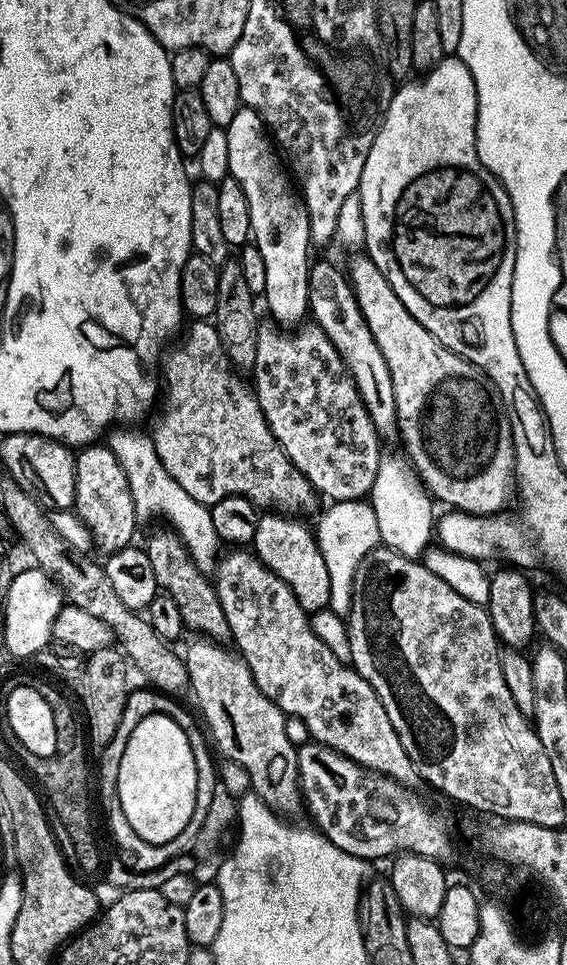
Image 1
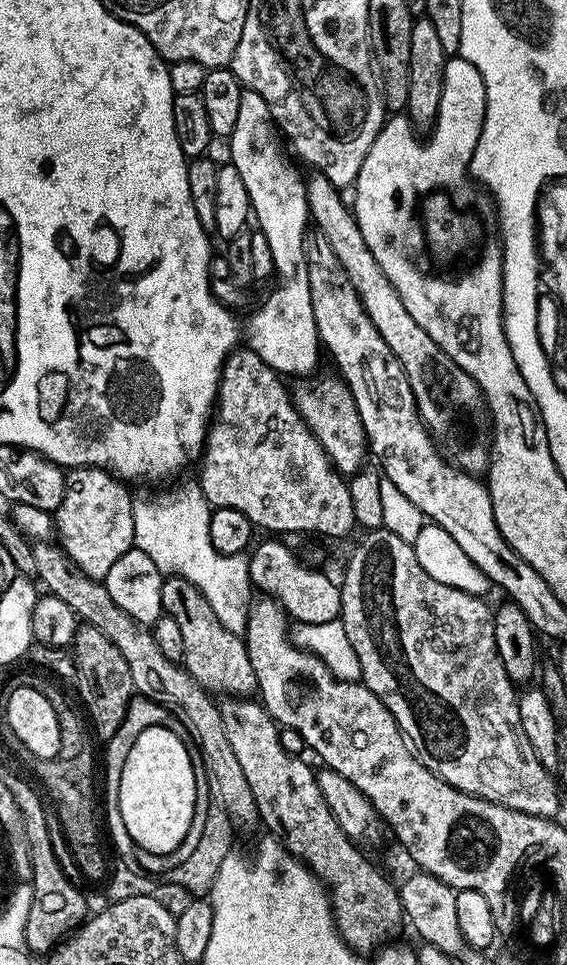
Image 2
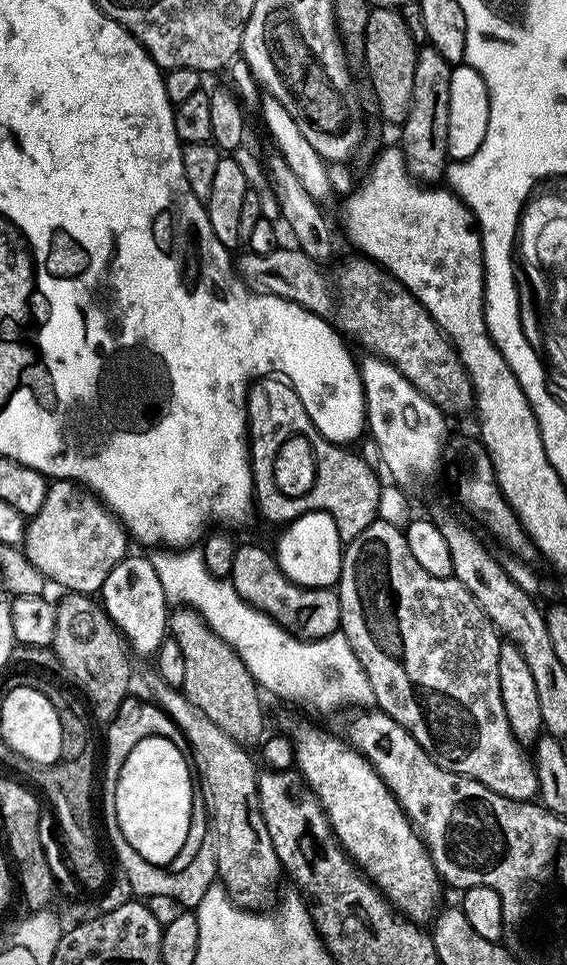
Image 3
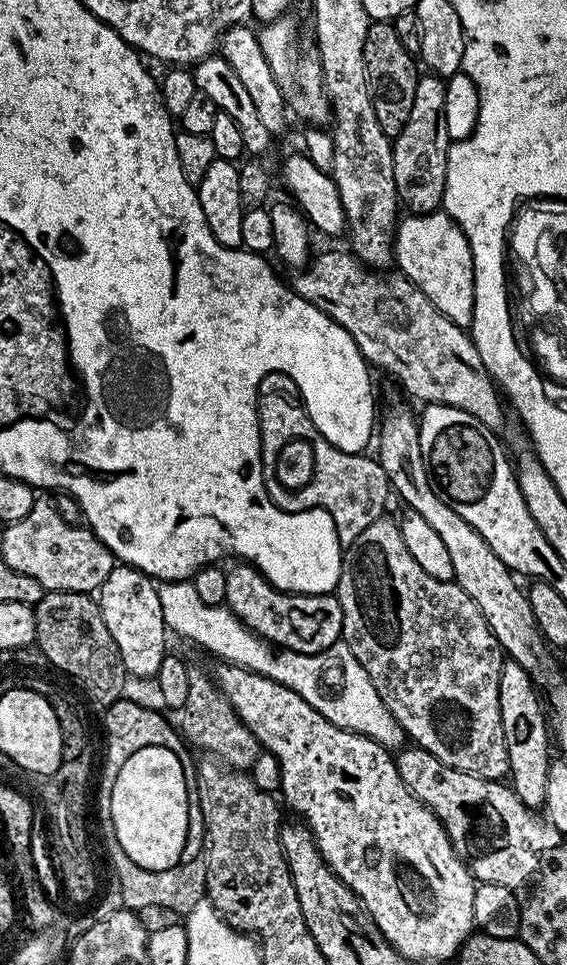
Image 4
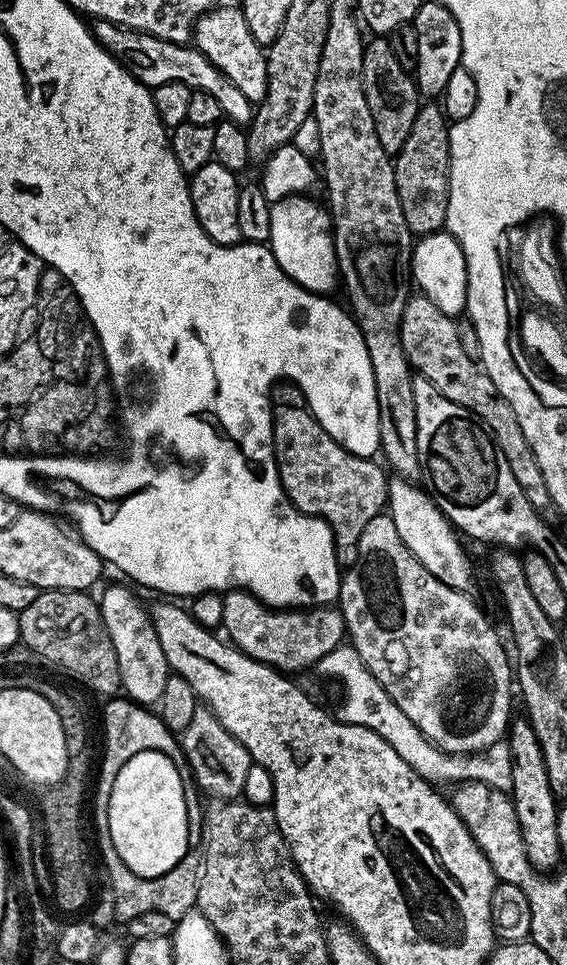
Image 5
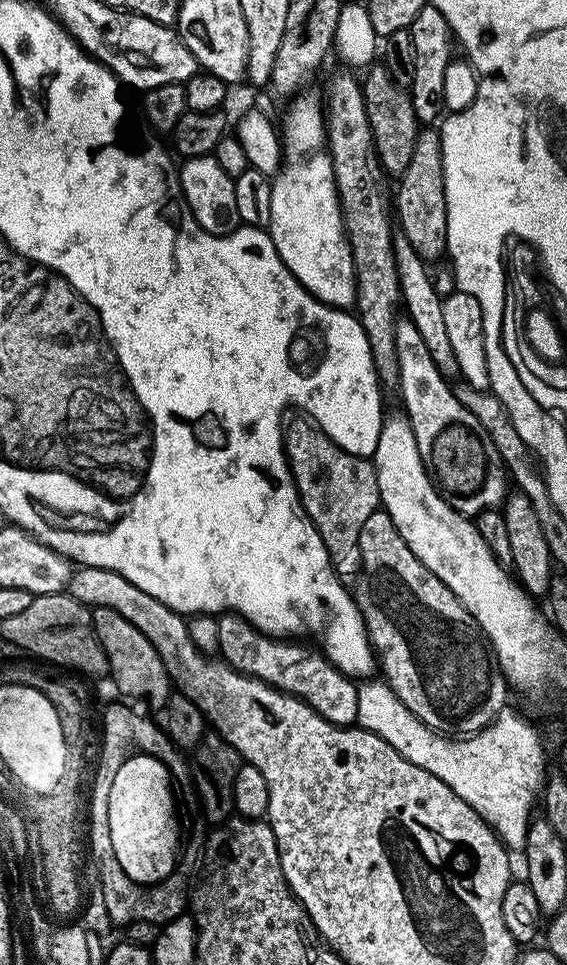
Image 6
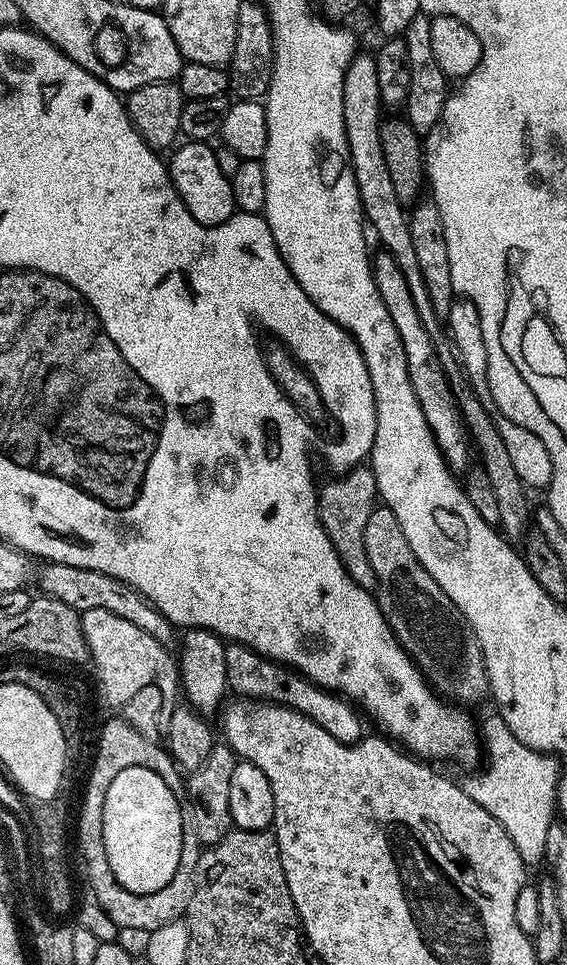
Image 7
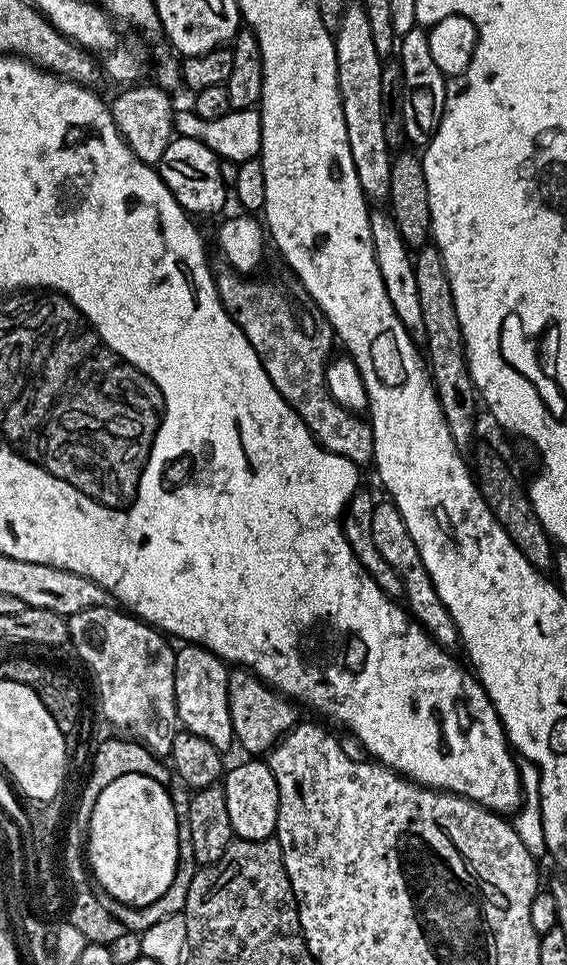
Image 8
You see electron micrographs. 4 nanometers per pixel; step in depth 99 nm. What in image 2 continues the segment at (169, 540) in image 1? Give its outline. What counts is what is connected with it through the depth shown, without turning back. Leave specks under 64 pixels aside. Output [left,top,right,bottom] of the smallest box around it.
[162,575,257,698]

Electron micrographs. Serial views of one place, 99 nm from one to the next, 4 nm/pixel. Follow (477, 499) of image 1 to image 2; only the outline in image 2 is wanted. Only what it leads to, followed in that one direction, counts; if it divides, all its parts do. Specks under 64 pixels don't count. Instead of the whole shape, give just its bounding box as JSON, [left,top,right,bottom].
[306,174,492,474]

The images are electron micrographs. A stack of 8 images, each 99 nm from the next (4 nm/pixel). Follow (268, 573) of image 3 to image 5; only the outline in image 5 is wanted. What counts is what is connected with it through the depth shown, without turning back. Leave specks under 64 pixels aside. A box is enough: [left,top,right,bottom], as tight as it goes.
[222,590,346,674]

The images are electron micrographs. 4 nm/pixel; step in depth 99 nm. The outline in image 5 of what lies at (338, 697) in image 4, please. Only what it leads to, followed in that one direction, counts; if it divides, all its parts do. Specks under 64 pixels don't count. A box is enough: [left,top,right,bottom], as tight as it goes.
[322,646,511,789]

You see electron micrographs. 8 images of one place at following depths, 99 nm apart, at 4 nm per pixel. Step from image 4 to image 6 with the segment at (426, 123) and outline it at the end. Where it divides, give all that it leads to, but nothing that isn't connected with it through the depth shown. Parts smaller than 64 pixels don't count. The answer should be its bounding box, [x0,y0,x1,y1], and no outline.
[394,127,448,264]

